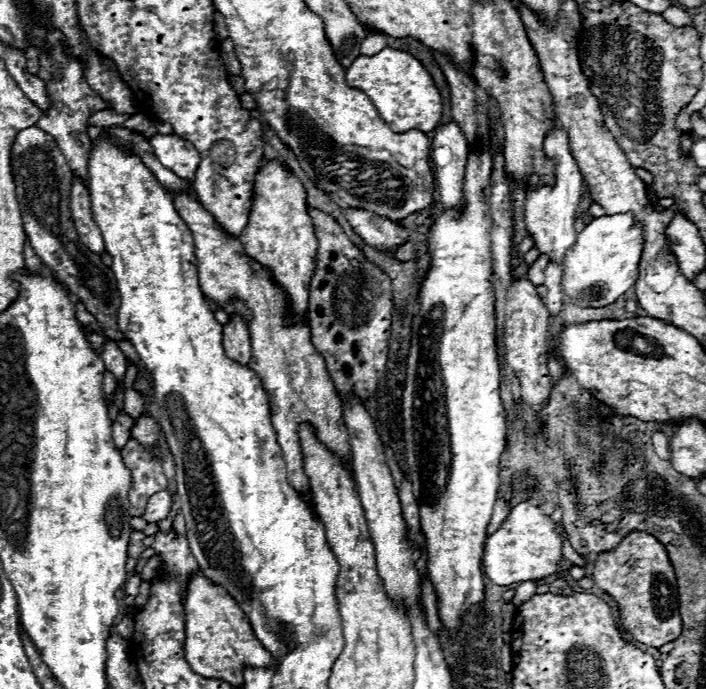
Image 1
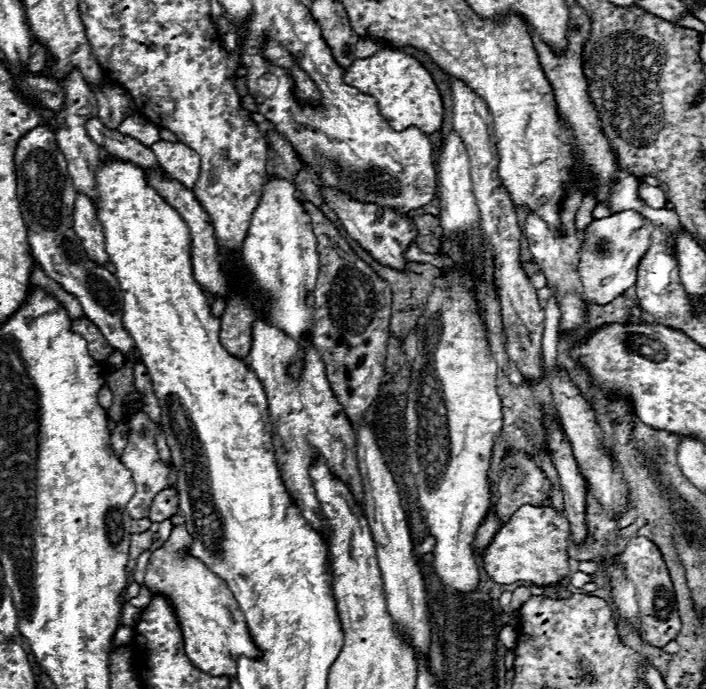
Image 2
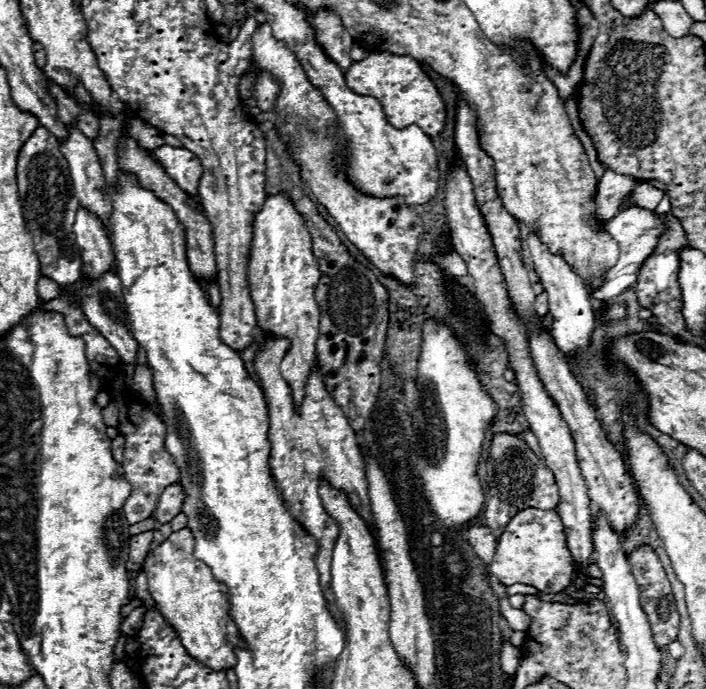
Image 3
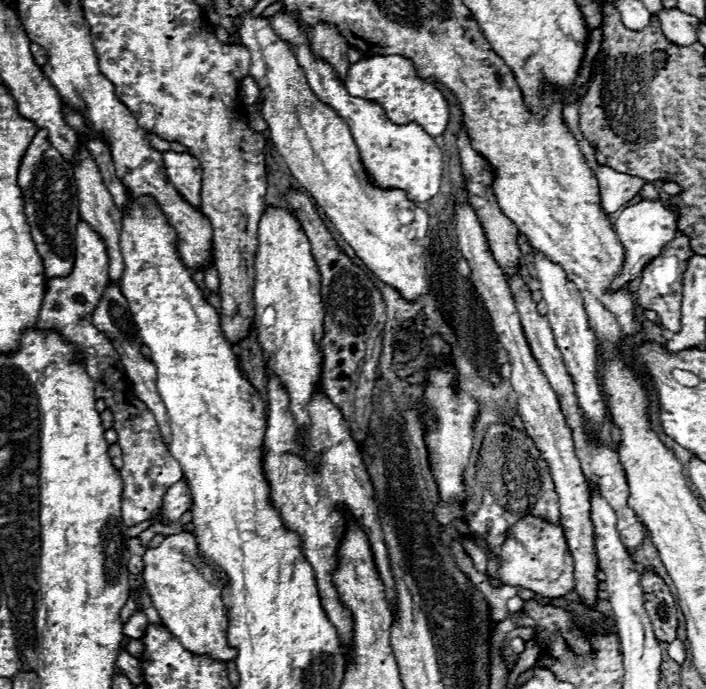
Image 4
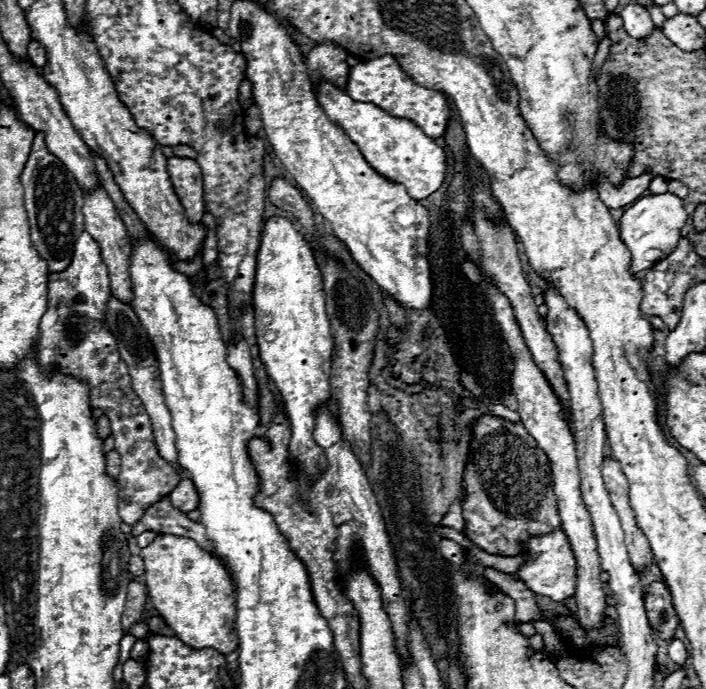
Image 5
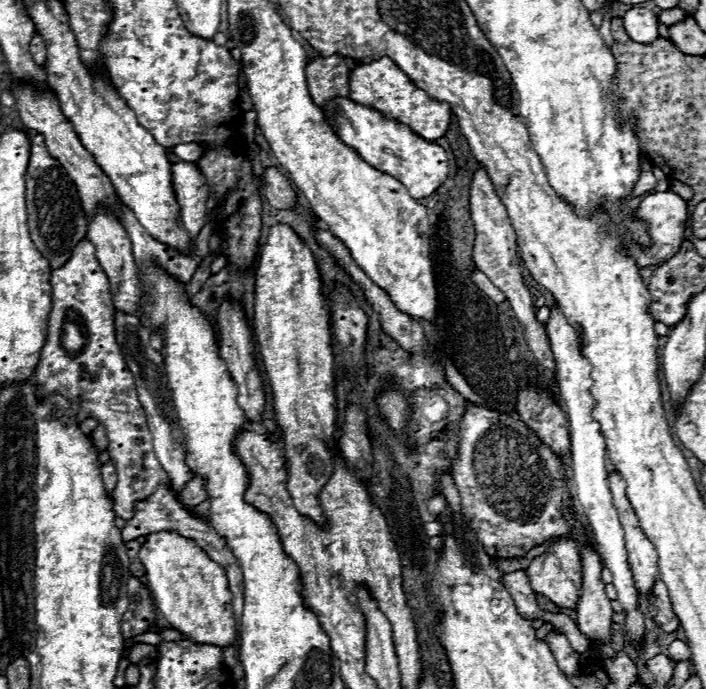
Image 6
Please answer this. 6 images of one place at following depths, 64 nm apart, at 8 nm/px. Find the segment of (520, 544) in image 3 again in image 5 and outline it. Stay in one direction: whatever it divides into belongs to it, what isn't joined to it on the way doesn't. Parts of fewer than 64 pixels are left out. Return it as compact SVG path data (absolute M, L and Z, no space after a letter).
M562 530L532 536L530 540L524 542L520 554L530 554L530 562L524 562L512 576L516 580L522 580L528 590L548 596L556 602L562 602L562 600L574 596L574 592L576 592L576 560L574 560L570 542Z

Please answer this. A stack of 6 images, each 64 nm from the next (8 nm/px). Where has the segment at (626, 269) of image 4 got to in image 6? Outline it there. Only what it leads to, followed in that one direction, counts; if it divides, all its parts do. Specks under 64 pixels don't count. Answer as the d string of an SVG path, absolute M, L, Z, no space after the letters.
M666 190L666 192L656 192L656 194L648 194L638 208L632 214L638 220L648 222L648 234L650 234L650 248L638 246L634 240L630 240L630 252L632 258L636 260L638 268L646 268L646 266L654 266L654 264L662 264L664 260L668 260L670 256L674 256L682 242L684 242L684 230L686 230L686 222L688 222L688 206L686 200L682 200L678 194Z

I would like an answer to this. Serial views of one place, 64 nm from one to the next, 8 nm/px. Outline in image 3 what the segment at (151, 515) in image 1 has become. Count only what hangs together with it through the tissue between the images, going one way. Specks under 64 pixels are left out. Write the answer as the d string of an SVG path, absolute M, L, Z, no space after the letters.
M180 484L168 486L168 490L164 490L164 494L160 494L160 502L156 504L156 510L154 510L152 518L158 520L160 524L170 522L176 514L182 512L182 502L184 502L182 486Z

